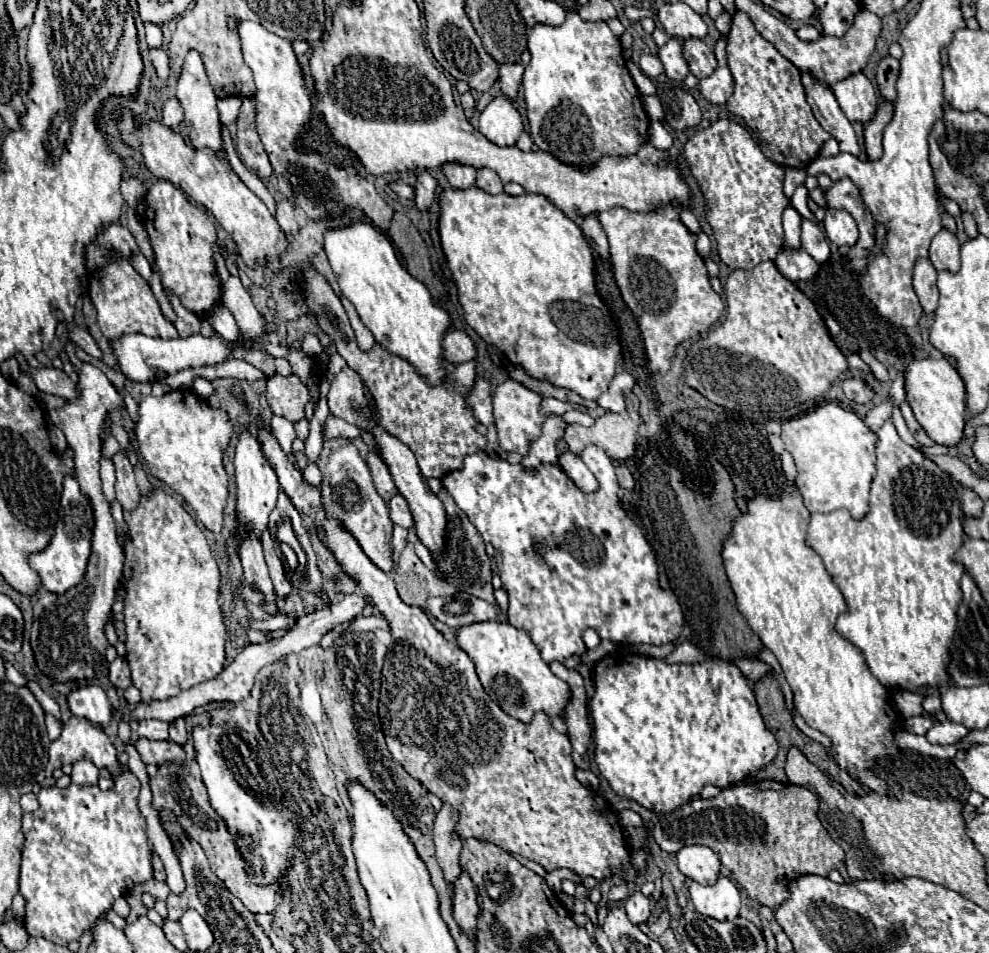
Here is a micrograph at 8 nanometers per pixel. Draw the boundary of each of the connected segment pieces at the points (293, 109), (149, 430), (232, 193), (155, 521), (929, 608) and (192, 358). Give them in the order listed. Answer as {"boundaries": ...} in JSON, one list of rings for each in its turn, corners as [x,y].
{"boundaries":[[[[247,20],[239,24],[239,38],[241,38],[243,60],[251,68],[255,78],[257,134],[273,164],[279,182],[279,192],[285,194],[291,202],[295,202],[295,206],[299,206],[313,220],[319,220],[323,216],[335,218],[347,206],[353,206],[363,210],[377,228],[387,230],[393,210],[375,192],[375,186],[371,182],[355,174],[347,158],[341,160],[345,168],[339,168],[339,164],[329,164],[329,160],[325,160],[321,154],[295,150],[293,142],[297,134],[303,130],[303,126],[309,122],[311,96],[305,88],[301,66],[295,58],[291,42],[265,30],[261,24],[247,22]]],[[[171,390],[161,398],[145,396],[141,400],[135,432],[139,454],[149,470],[191,504],[207,530],[221,532],[223,508],[227,502],[227,474],[221,460],[233,432],[227,414],[211,408],[191,390]]],[[[121,110],[117,118],[121,128],[121,138],[143,154],[143,162],[149,168],[149,172],[157,178],[171,182],[173,186],[179,186],[191,200],[205,206],[237,242],[239,254],[243,256],[247,266],[263,264],[265,260],[275,258],[285,250],[287,244],[285,232],[279,228],[277,220],[271,216],[267,206],[231,170],[227,158],[219,160],[215,152],[209,148],[197,150],[185,144],[179,134],[175,134],[161,122],[151,122],[151,126],[141,126],[137,130],[133,114],[129,110]]],[[[153,488],[147,496],[141,496],[139,506],[133,512],[123,512],[123,518],[127,522],[127,530],[123,534],[123,552],[125,552],[125,566],[123,566],[123,588],[125,588],[123,604],[125,604],[125,610],[123,610],[123,614],[125,614],[125,624],[127,624],[127,640],[125,640],[127,656],[125,658],[127,658],[129,668],[131,668],[133,684],[139,688],[143,702],[165,700],[165,698],[171,698],[171,696],[179,694],[181,690],[187,690],[199,682],[211,680],[213,676],[217,676],[221,672],[221,668],[225,664],[227,632],[225,632],[225,624],[223,624],[223,612],[219,608],[219,568],[217,568],[215,558],[211,556],[205,534],[199,530],[195,520],[185,512],[185,508],[177,500],[173,500],[173,496],[169,492],[165,492],[163,488]]],[[[887,420],[877,430],[877,462],[875,462],[875,468],[877,468],[877,474],[871,482],[871,510],[865,514],[865,518],[855,520],[845,508],[833,510],[829,514],[811,514],[811,522],[809,522],[809,530],[807,530],[807,544],[821,556],[821,560],[825,564],[825,570],[829,572],[829,576],[839,586],[841,594],[845,596],[847,610],[843,614],[839,614],[839,618],[835,622],[835,628],[843,638],[853,642],[865,654],[865,660],[867,660],[873,676],[883,686],[899,686],[899,688],[911,690],[911,692],[917,690],[917,688],[923,688],[923,686],[941,688],[941,686],[947,684],[947,670],[945,668],[947,668],[947,662],[949,662],[949,644],[951,644],[951,638],[953,638],[955,628],[957,628],[957,606],[959,606],[961,596],[963,596],[961,588],[959,588],[959,582],[961,582],[961,576],[965,574],[965,568],[961,564],[953,562],[953,554],[961,548],[961,542],[963,542],[959,498],[955,494],[953,480],[941,468],[937,468],[931,460],[927,460],[923,454],[919,454],[913,446],[905,444],[899,438],[891,420]]],[[[127,334],[117,340],[109,342],[113,354],[117,356],[117,364],[121,372],[133,380],[133,382],[147,382],[153,378],[161,378],[167,374],[175,374],[185,368],[195,368],[195,366],[213,366],[219,362],[225,362],[231,354],[229,346],[211,336],[205,338],[201,334],[193,334],[187,338],[175,338],[175,340],[163,340],[163,338],[149,338],[143,334]]]]}

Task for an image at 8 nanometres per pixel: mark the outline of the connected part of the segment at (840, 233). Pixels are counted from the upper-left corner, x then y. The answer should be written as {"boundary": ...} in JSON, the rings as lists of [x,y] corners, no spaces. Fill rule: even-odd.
{"boundary":[[[827,210],[823,228],[825,228],[827,238],[837,246],[853,246],[859,238],[857,224],[853,216],[845,210]]]}

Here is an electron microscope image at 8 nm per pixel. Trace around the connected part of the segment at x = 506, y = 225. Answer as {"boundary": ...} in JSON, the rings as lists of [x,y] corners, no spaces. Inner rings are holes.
{"boundary":[[[477,186],[467,190],[449,188],[439,194],[439,240],[447,268],[459,290],[465,322],[487,344],[497,346],[511,364],[523,366],[531,378],[573,390],[581,398],[597,400],[609,388],[617,372],[617,360],[621,358],[617,326],[597,296],[591,248],[579,226],[557,206],[541,194],[509,196],[503,192],[493,196],[481,192]],[[553,320],[573,320],[573,338]]]}

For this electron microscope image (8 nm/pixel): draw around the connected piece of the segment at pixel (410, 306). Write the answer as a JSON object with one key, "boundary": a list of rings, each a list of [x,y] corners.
{"boundary":[[[355,220],[353,224],[349,224],[345,228],[327,230],[323,248],[325,248],[325,254],[329,258],[329,264],[335,272],[335,276],[339,280],[341,292],[353,302],[361,322],[373,332],[377,344],[381,344],[389,352],[405,358],[407,362],[411,362],[429,384],[439,384],[443,374],[453,370],[453,366],[441,358],[441,354],[443,354],[441,352],[441,338],[449,330],[451,320],[445,310],[441,310],[433,304],[429,290],[419,280],[415,280],[405,270],[405,266],[401,266],[391,240],[383,232],[379,232],[375,226],[371,226],[369,222]]]}

